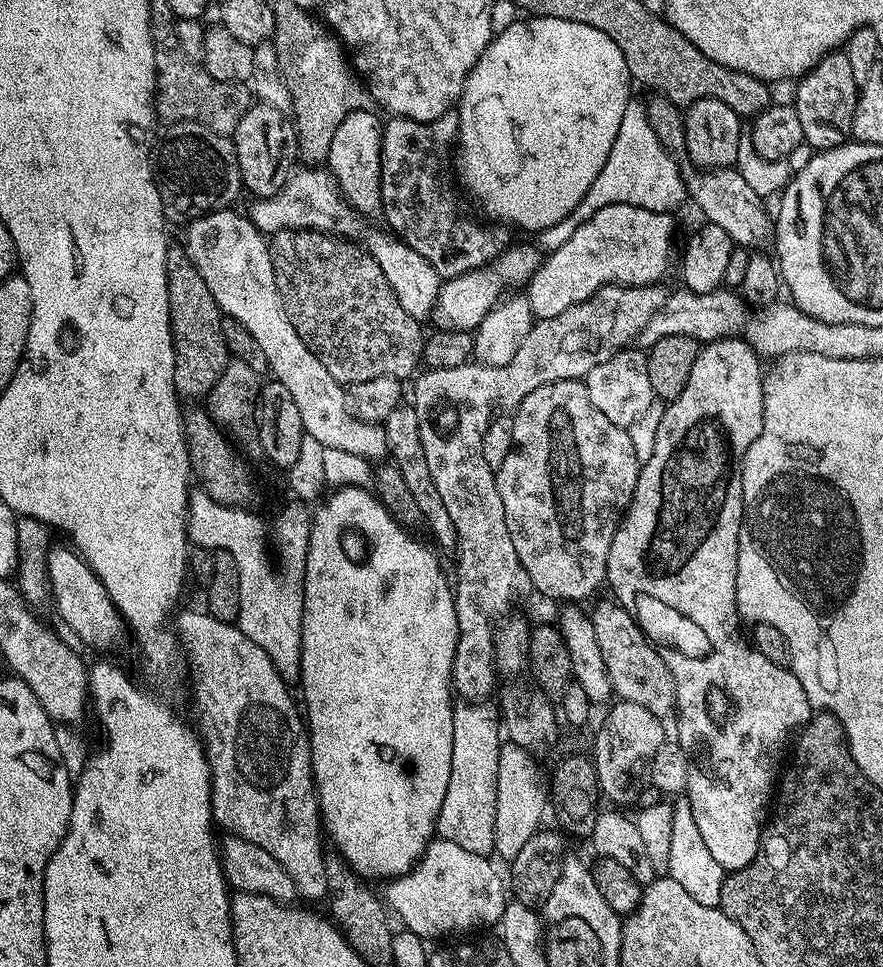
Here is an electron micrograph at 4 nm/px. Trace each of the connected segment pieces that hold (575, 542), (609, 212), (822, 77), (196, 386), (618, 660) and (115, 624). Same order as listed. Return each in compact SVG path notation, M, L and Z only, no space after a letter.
M563 380L546 386L538 386L534 394L526 394L523 402L514 409L512 416L514 422L514 434L512 435L512 453L502 462L500 468L495 469L498 494L502 494L502 510L506 510L506 530L510 534L510 542L514 542L514 551L518 553L518 562L528 575L529 585L537 588L544 596L552 600L568 600L564 602L584 602L587 596L592 596L599 590L600 584L605 583L608 574L608 559L610 558L610 542L614 542L616 528L620 525L622 514L627 512L628 503L632 501L632 495L636 489L636 483L640 477L642 465L634 454L634 445L630 442L630 434L627 428L614 426L594 402L590 402L590 394L586 390L583 380Z
M611 204L602 206L574 235L562 242L558 250L547 253L543 257L540 268L532 275L526 285L526 295L532 315L536 320L554 318L554 314L562 314L562 310L570 310L578 302L586 302L599 288L608 284L627 284L634 288L655 285L668 272L668 263L672 260L672 219L667 212L642 210L642 206L626 206Z
M844 50L823 56L806 75L799 77L796 86L794 107L798 118L802 118L805 137L812 138L821 132L825 140L823 143L832 146L837 143L839 132L851 133L858 83L854 80L853 67Z
M172 246L168 250L168 301L176 355L176 391L185 401L207 397L218 378L222 378L230 353L222 334L222 313L218 302L214 302L210 286L202 282L202 274L198 274L187 251L180 246Z
M608 600L591 609L590 615L598 646L602 650L602 659L606 661L606 674L610 674L613 693L619 699L646 706L650 714L661 718L671 717L676 707L676 683L666 662L662 662L657 645L644 635L640 625L623 606Z
M52 546L47 558L47 581L50 594L56 600L56 612L64 619L64 624L80 640L93 644L96 648L112 648L126 636L126 621L114 606L110 594L92 568L79 552L71 547Z

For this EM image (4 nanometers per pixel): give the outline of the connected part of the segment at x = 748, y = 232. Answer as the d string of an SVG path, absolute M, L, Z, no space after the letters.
M735 167L714 168L711 170L692 170L686 176L688 194L691 203L700 207L703 219L714 226L722 226L730 234L733 245L743 246L749 250L760 250L764 243L774 236L774 220L764 209L765 201L754 194L750 182L746 182L743 171Z

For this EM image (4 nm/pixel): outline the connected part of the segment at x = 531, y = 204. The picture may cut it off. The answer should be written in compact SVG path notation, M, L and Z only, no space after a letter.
M532 16L518 18L506 30L495 33L488 49L478 58L478 62L470 70L460 91L458 115L460 130L458 133L458 155L454 160L454 168L460 171L459 183L464 183L463 191L480 200L480 208L489 221L500 226L521 228L524 232L538 234L566 218L582 198L586 198L586 190L594 186L594 178L602 174L602 166L606 166L606 158L610 158L610 149L614 146L614 138L618 138L618 126L622 126L622 114L626 114L628 101L633 99L634 81L626 66L626 58L622 58L622 50L618 50L618 42L610 38L610 34L602 34L602 30L594 30L594 26L586 26L582 22L570 22L566 18L553 16Z

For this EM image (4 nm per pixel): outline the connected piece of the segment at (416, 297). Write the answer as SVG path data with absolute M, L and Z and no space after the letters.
M304 166L293 171L284 181L282 190L273 196L262 196L253 199L250 219L257 230L265 234L290 232L298 228L309 228L311 232L326 232L353 242L359 242L382 266L382 274L386 274L386 282L390 282L390 290L402 302L402 310L417 318L431 317L442 283L441 273L418 250L414 250L391 231L383 227L371 228L369 221L361 216L355 208L348 205L340 195L340 190L332 178L331 172L320 166Z

